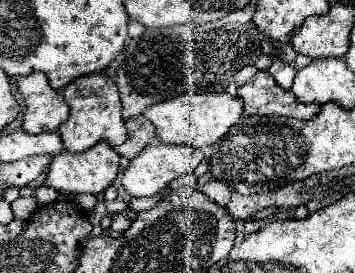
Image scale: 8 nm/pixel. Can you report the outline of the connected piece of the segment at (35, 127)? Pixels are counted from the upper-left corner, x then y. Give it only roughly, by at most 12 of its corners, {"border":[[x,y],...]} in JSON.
{"border":[[43,73],[19,77],[27,133],[57,131],[69,117]]}

